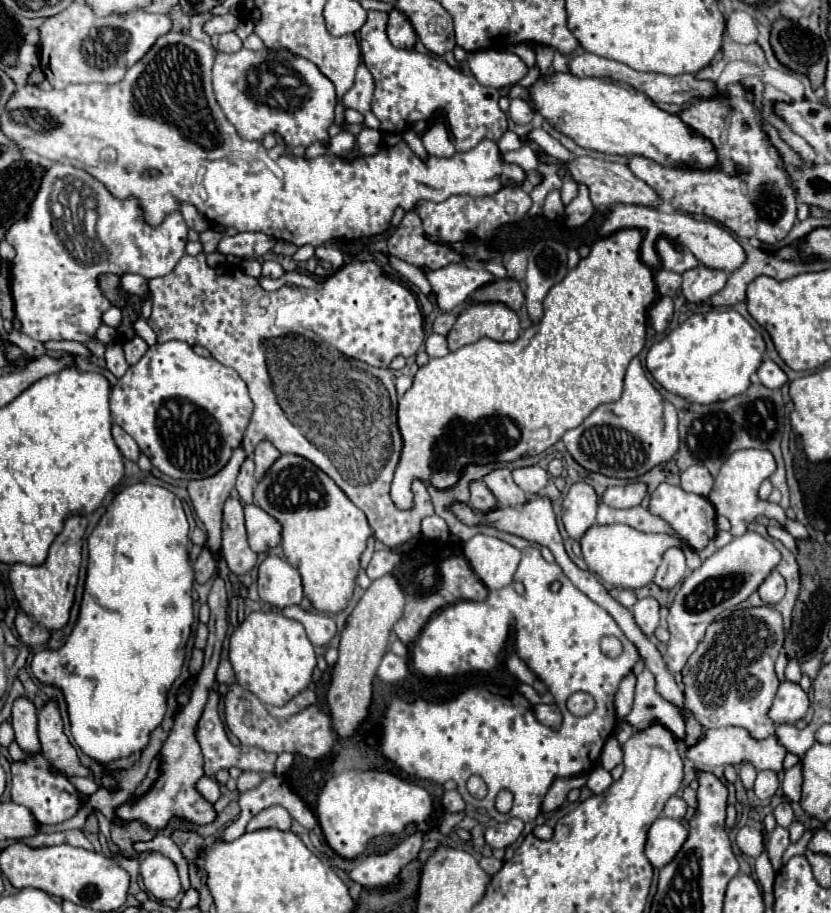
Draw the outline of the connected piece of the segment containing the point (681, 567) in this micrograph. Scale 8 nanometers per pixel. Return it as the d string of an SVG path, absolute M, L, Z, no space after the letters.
M672 547L664 553L664 561L656 571L656 585L670 589L674 587L682 577L686 575L686 557L684 551L678 547Z

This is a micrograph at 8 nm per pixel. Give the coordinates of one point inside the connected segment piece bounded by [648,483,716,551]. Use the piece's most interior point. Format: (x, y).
(692, 515)

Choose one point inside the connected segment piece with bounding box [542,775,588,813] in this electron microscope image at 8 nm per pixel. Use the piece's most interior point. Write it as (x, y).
(560, 788)

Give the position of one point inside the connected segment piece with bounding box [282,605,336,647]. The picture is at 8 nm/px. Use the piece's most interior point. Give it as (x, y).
(320, 628)

